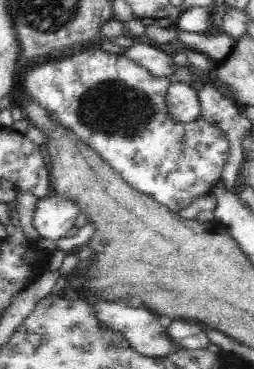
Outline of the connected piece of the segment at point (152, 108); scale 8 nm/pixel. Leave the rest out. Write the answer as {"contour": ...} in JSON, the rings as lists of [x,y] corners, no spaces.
{"contour":[[[95,46],[78,50],[70,59],[50,60],[24,67],[18,75],[35,103],[48,113],[53,124],[65,128],[108,163],[135,191],[169,208],[172,212],[190,206],[198,198],[213,194],[220,185],[224,164],[228,162],[228,133],[201,115],[190,122],[172,119],[166,96],[172,79],[154,76],[148,69]]]}

